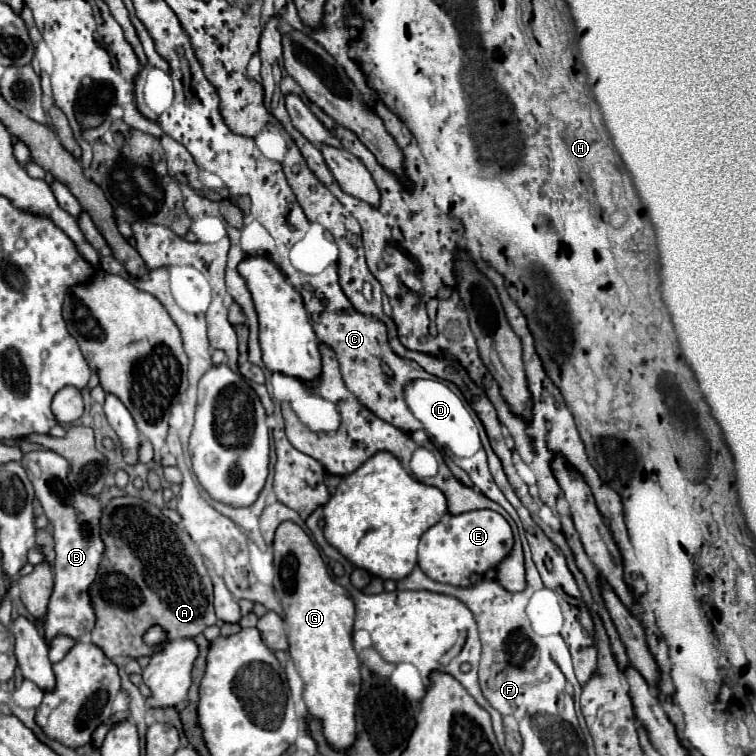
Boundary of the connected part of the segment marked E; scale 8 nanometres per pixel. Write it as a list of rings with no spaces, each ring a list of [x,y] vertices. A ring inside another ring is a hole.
[[[477,509],[461,515],[447,513],[427,529],[419,541],[419,567],[433,581],[447,585],[473,585],[477,577],[495,569],[513,549],[513,531],[503,515],[491,509]]]

